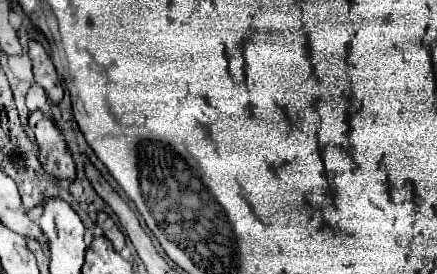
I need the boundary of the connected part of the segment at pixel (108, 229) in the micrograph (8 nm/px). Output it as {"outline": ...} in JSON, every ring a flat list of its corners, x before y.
{"outline":[[98,212,96,226,102,228,104,238,108,238,108,240,114,244,114,250,116,250,116,252,120,252,120,250,124,248,124,234,120,232,120,228,114,224,114,220,112,220,106,212]]}

